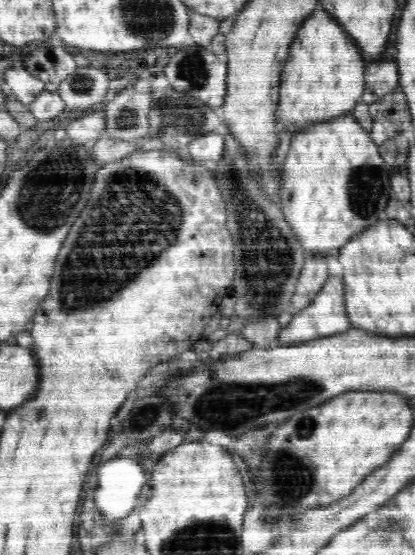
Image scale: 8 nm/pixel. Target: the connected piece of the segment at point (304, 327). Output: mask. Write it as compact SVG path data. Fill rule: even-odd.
M331 277L325 281L323 289L315 296L315 299L304 310L295 311L289 324L280 331L276 339L278 345L299 344L313 339L329 337L345 333L351 329L351 322L345 315L343 305L343 279Z

